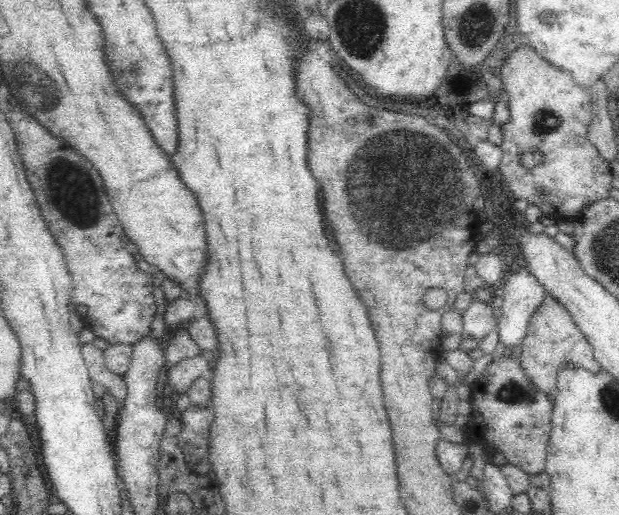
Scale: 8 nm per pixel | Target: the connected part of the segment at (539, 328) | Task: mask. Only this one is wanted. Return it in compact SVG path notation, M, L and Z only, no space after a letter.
M550 294L545 296L545 300L530 317L521 348L520 365L533 381L534 387L542 389L550 398L554 398L557 393L557 374L564 363L572 363L576 367L592 371L593 374L598 374L598 371L602 369L596 363L591 344L574 324L566 307Z

